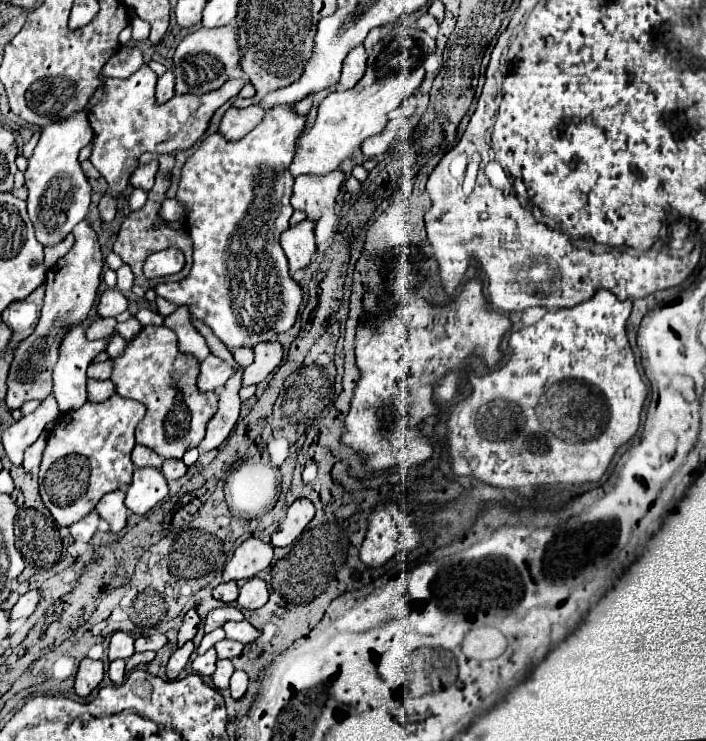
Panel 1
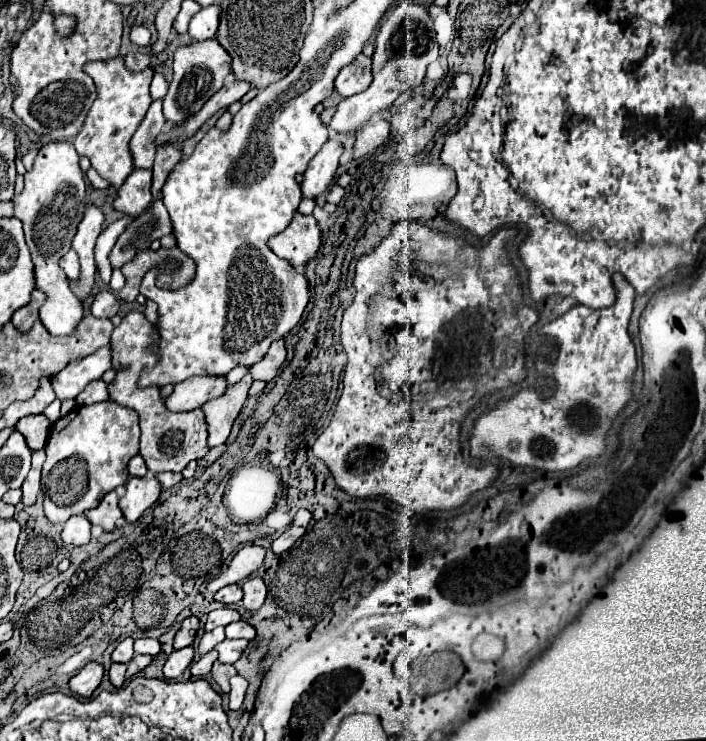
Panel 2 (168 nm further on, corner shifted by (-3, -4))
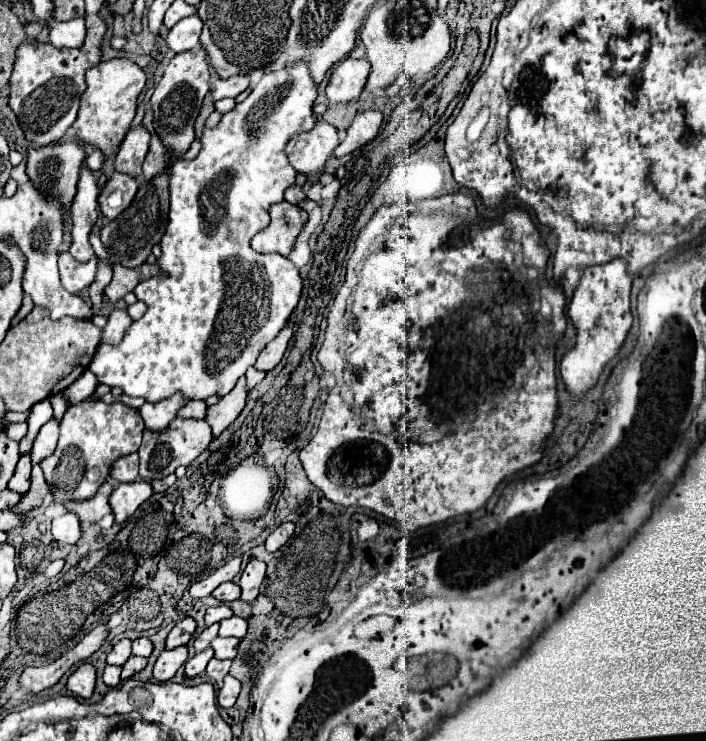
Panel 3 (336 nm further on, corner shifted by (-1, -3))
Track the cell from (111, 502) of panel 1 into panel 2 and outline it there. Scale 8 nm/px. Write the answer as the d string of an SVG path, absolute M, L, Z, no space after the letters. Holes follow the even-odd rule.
M111 491L111 493L107 493L107 495L101 499L99 507L85 511L85 517L91 521L91 525L99 525L99 527L103 527L105 531L113 531L117 519L121 517L121 509L119 509L117 501L119 501L117 493Z

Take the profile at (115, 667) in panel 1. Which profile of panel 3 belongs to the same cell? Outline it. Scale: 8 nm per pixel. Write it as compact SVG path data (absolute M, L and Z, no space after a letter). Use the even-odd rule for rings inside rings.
M107 666L105 672L103 672L103 682L111 688L119 686L121 682L121 666Z

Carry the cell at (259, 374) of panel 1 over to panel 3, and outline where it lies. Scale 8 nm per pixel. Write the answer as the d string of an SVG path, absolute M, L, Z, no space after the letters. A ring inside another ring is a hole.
M289 322L289 324L279 332L279 336L273 338L273 340L265 346L265 350L259 354L259 358L257 358L257 362L255 362L255 368L261 370L261 372L273 370L273 368L283 360L285 350L287 350L289 340L291 340L291 334L293 334L293 324Z

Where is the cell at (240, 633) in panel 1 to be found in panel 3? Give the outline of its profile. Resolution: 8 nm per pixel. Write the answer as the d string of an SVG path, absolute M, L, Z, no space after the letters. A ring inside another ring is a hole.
M233 616L233 618L227 618L221 622L221 628L219 628L219 636L235 636L235 638L245 638L247 634L247 622L239 616Z

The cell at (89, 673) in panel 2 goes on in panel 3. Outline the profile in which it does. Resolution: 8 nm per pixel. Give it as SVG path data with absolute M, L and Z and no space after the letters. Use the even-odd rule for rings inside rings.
M83 662L67 680L67 688L79 696L79 698L91 698L93 694L93 688L95 688L95 666L91 666L89 662Z

